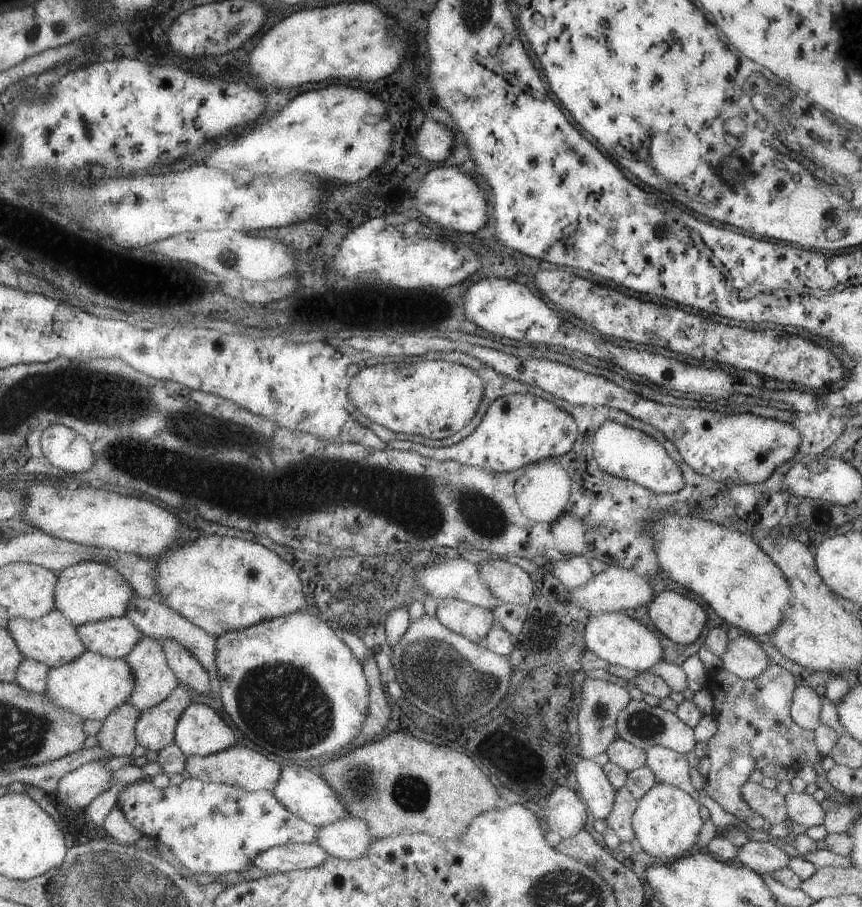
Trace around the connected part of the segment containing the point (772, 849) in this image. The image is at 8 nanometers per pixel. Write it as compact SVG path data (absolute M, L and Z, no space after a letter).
M747 841L736 847L735 863L753 870L758 875L783 868L788 856L770 842Z

